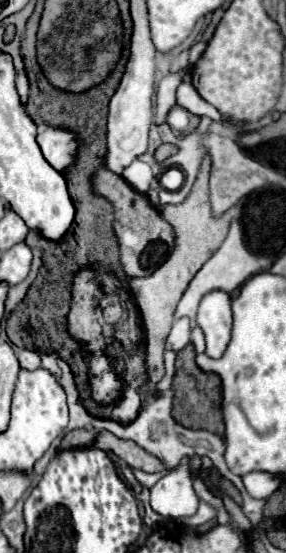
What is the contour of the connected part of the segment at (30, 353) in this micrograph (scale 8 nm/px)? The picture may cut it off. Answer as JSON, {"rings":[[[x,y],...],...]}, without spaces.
{"rings":[[[21,348],[17,350],[17,358],[19,358],[19,364],[21,368],[39,368],[41,366],[41,358],[39,358],[39,352],[37,350],[29,350],[29,348]]]}

